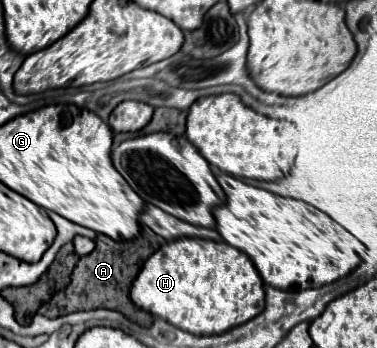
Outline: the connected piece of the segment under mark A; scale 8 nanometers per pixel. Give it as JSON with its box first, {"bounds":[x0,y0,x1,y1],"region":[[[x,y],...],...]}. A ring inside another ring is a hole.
{"bounds":[48,227,166,327],"region":[[[150,227],[146,229],[142,229],[142,235],[140,235],[140,247],[138,247],[138,239],[132,239],[132,241],[114,241],[114,239],[110,239],[110,237],[106,237],[106,235],[98,235],[98,239],[96,239],[96,249],[90,253],[90,255],[86,255],[86,257],[80,257],[80,261],[78,261],[78,265],[76,265],[76,269],[74,269],[74,273],[72,273],[72,281],[70,281],[70,285],[66,287],[66,291],[64,291],[64,295],[61,295],[60,299],[53,299],[49,301],[49,313],[48,316],[50,318],[59,317],[62,315],[66,315],[75,311],[82,311],[82,309],[98,309],[98,307],[106,307],[106,309],[114,309],[114,311],[120,311],[122,315],[126,315],[130,321],[134,321],[134,323],[138,323],[138,325],[142,325],[142,327],[150,327],[152,325],[152,315],[150,313],[146,313],[146,311],[140,311],[132,301],[130,301],[130,285],[132,285],[132,281],[136,279],[136,275],[138,275],[138,249],[140,249],[140,269],[142,269],[142,265],[144,265],[144,261],[158,249],[158,247],[162,247],[166,241],[160,237],[160,235],[154,235],[154,231],[150,231]]]}

